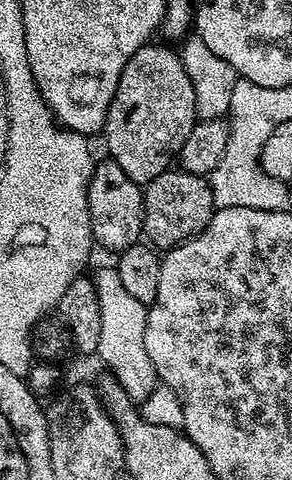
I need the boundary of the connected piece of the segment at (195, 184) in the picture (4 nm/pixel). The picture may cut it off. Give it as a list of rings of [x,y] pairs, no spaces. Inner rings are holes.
[[[170,170],[159,174],[144,185],[145,226],[143,236],[152,247],[168,250],[197,236],[209,225],[213,217],[213,195],[208,179],[182,170]]]

